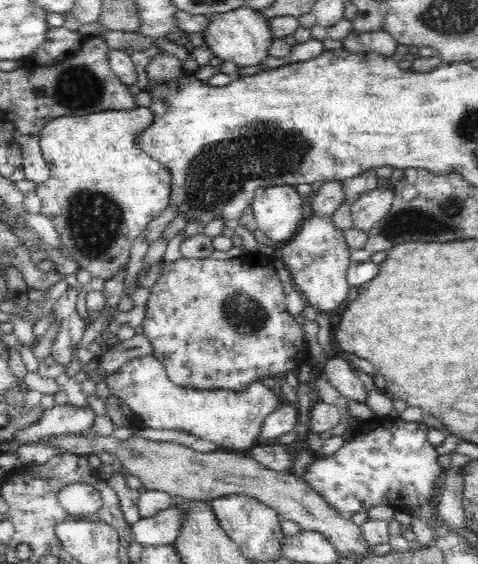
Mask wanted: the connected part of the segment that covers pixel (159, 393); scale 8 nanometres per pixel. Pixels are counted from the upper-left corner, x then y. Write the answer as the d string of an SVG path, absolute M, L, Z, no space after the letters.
M152 355L134 358L134 360L126 362L122 368L108 375L106 385L110 389L110 395L116 396L124 402L124 405L132 411L133 416L138 416L142 426L146 426L147 429L183 430L202 438L202 440L214 442L221 450L233 453L244 453L251 449L256 444L265 418L270 413L275 413L283 405L282 396L276 396L271 388L264 386L261 381L252 383L246 390L239 393L228 390L194 390L177 386L168 379L165 367Z

